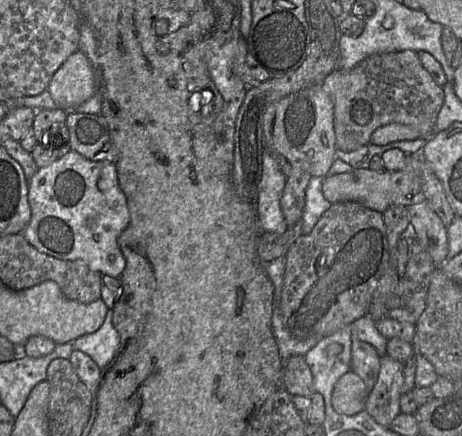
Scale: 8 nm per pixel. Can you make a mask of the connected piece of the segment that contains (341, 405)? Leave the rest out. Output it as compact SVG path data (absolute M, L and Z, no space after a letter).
M352 370L342 375L334 385L331 402L334 410L353 416L365 409L369 390L363 380Z

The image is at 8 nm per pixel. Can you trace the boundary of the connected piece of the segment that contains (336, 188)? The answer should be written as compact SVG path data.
M407 154L404 168L398 171L353 169L350 172L326 176L322 184L322 192L331 204L354 201L380 213L392 205L408 207L423 199L421 195L421 161L423 160L425 159L422 154Z

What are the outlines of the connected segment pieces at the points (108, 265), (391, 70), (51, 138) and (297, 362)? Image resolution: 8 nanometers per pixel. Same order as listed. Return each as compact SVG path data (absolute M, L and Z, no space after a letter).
M69 150L52 164L38 168L28 185L28 203L31 218L21 232L38 251L62 260L82 261L102 275L119 278L126 266L118 238L127 228L130 215L127 200L122 192L116 165L110 161L91 161Z
M412 50L374 54L350 70L337 69L325 79L322 88L334 103L336 148L343 152L352 152L369 144L376 129L393 123L411 126L420 133L420 138L428 137L445 98L443 88L435 83L421 64L417 52Z
M59 108L36 111L32 128L37 143L44 147L66 146L66 141L57 137L58 128L66 125L66 116L67 112Z
M291 356L284 363L282 388L291 396L311 397L315 392L312 373L304 356Z

